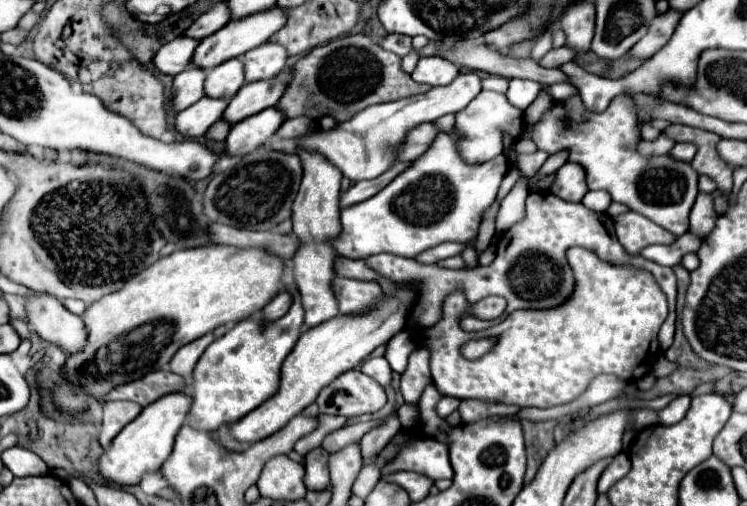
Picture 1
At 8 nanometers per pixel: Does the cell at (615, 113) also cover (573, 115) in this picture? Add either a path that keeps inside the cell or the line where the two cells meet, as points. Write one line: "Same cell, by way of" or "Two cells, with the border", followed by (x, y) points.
Same cell, by way of (594, 118)

